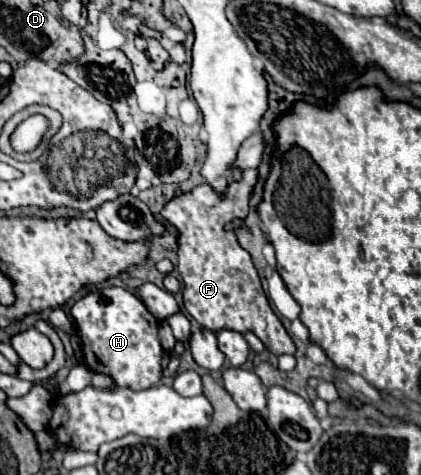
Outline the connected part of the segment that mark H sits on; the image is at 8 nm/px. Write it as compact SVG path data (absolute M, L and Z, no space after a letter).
M120 287L92 291L74 303L72 317L82 341L84 365L90 371L106 373L118 387L134 391L148 389L160 381L164 349L158 341L158 319L134 293Z

